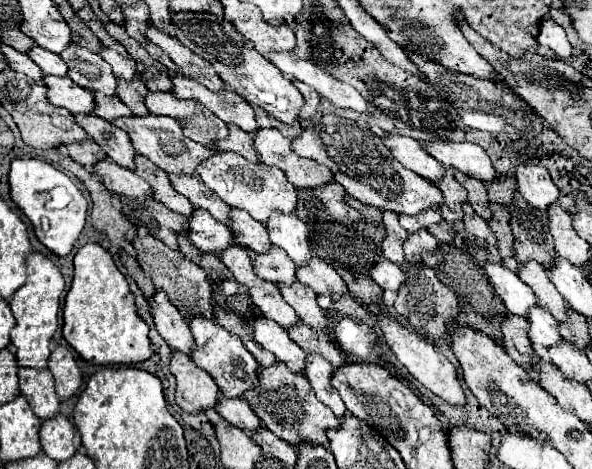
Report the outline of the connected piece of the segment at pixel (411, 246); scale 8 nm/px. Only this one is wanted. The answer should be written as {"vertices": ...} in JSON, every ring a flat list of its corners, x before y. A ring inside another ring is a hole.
{"vertices":[[423,228,415,234,409,234,409,238,403,242,403,252,405,252,405,258,411,260,411,262,421,262,421,252,425,250,435,250,439,246,439,242]]}

